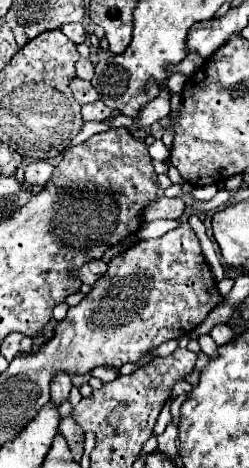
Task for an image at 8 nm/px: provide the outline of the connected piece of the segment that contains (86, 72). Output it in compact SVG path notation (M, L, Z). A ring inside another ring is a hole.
M80 58L78 62L76 62L76 78L80 78L80 80L90 80L94 76L94 66L92 66L92 62L88 60L88 58Z

